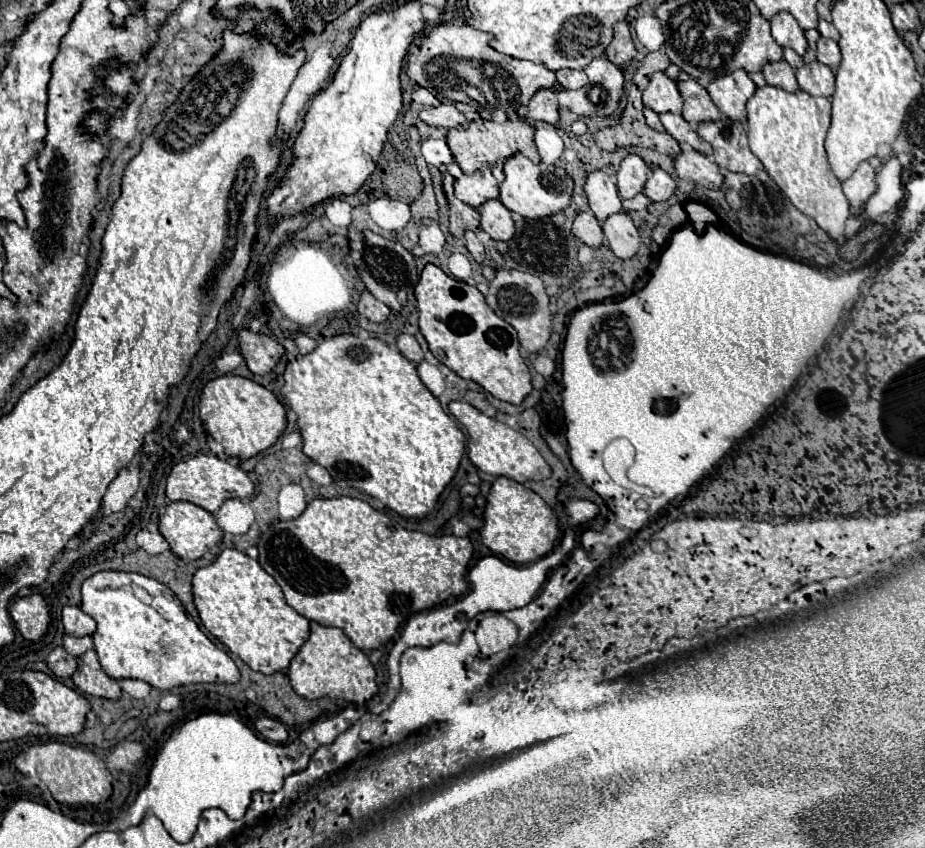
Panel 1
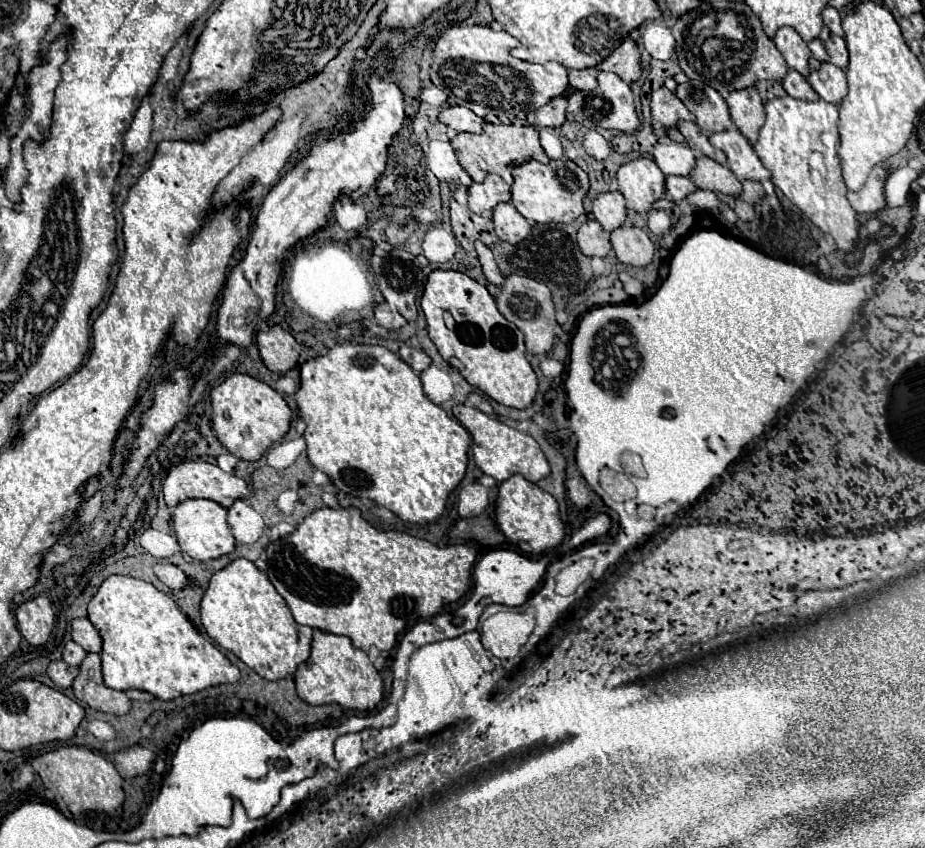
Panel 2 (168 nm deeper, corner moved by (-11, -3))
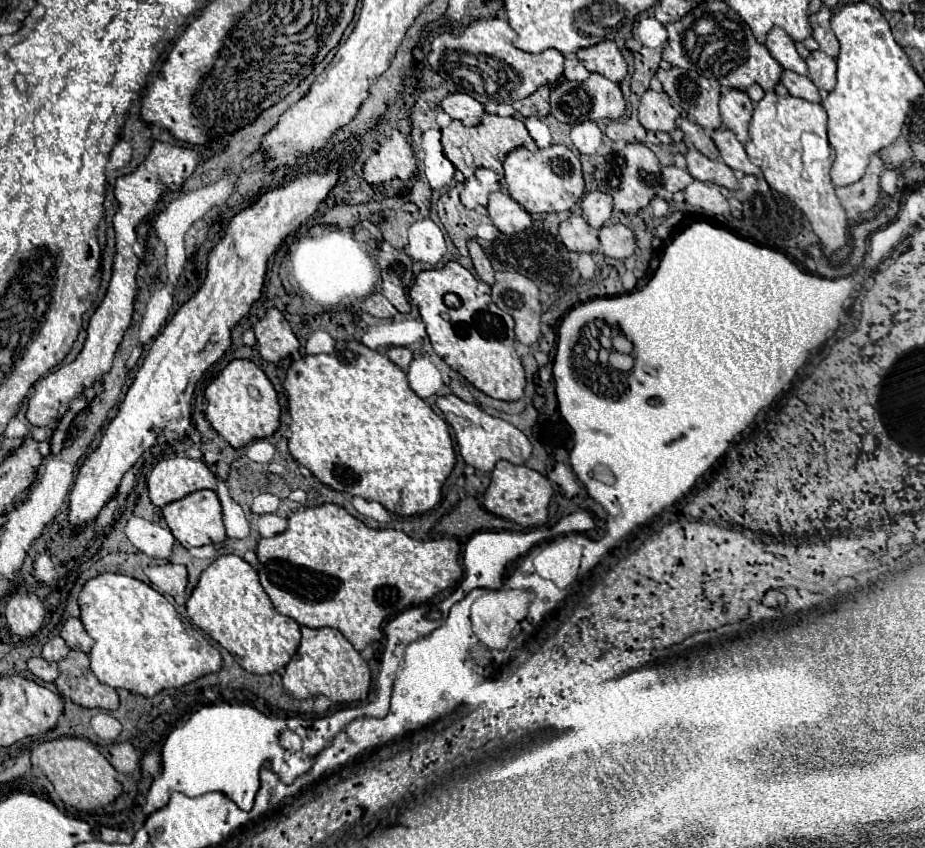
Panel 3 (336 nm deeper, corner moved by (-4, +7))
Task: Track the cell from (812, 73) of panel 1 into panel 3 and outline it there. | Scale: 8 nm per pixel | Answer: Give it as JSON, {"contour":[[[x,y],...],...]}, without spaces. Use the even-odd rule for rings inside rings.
{"contour":[[[812,51],[806,63],[810,71],[810,81],[822,91],[832,91],[836,85],[836,61],[822,51]]]}

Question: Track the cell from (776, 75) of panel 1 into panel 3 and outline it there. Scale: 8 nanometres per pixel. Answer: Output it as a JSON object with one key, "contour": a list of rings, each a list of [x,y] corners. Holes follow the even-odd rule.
{"contour":[[[784,71],[780,81],[784,83],[784,87],[788,89],[790,95],[802,97],[802,99],[806,99],[806,101],[820,101],[818,89],[816,89],[816,85],[814,85],[808,77],[798,75],[798,73],[794,73],[794,71]]]}

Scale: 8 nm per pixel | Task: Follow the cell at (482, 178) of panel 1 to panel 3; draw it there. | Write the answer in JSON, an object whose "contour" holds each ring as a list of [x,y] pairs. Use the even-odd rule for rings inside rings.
{"contour":[[[480,167],[472,179],[464,181],[460,199],[468,209],[476,209],[476,207],[488,203],[488,193],[492,193],[492,191],[506,191],[506,183],[492,169]]]}

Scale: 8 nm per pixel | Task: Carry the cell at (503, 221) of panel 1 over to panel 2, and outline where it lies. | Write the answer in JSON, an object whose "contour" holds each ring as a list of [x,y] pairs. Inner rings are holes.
{"contour":[[[499,203],[493,209],[493,223],[497,237],[511,245],[523,241],[531,233],[531,225],[511,203]]]}

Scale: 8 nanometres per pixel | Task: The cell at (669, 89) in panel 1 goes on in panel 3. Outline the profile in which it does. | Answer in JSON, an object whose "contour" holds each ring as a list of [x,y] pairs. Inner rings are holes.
{"contour":[[[648,89],[642,99],[640,99],[640,109],[638,109],[638,121],[642,123],[644,129],[652,131],[672,131],[676,127],[676,119],[686,117],[686,111],[674,103],[668,93],[656,93]]]}

